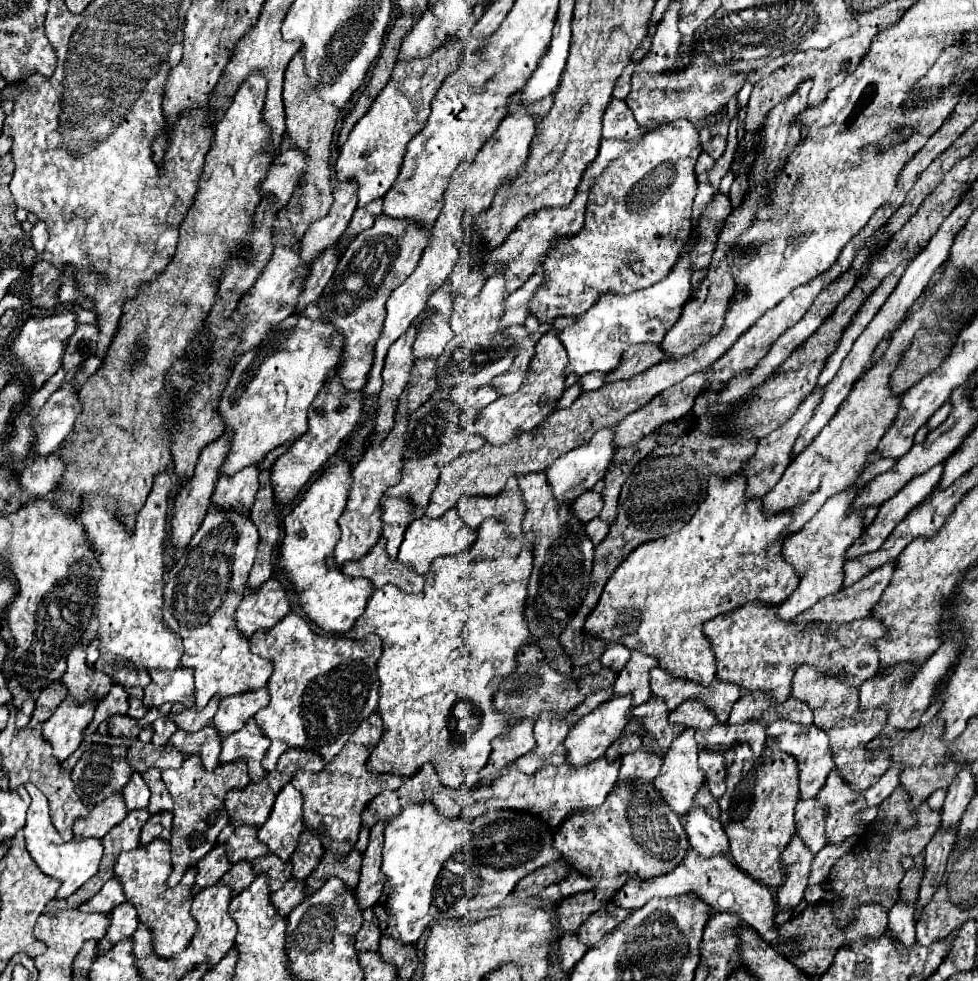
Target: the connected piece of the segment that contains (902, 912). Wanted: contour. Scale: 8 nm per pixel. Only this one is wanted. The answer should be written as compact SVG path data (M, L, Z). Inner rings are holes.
M897 901L889 913L889 925L887 931L893 933L893 937L897 937L897 941L901 941L901 945L905 945L909 949L909 945L915 943L915 919L913 919L913 905L905 905L901 901Z

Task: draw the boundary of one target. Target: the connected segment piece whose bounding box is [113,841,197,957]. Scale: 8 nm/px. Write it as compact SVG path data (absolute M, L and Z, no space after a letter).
M153 841L147 847L133 849L129 853L121 853L121 857L115 863L115 879L121 881L123 893L129 903L135 905L137 917L141 923L147 925L147 929L153 935L153 951L157 957L175 957L179 955L191 941L197 923L191 917L189 909L193 903L191 887L195 883L195 869L189 869L189 873L183 875L181 883L175 887L167 887L167 877L171 873L171 855L169 855L169 843L167 841Z

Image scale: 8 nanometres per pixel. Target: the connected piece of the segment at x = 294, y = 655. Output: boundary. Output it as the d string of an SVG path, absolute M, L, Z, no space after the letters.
M289 613L269 631L257 631L251 639L251 653L257 653L273 663L273 675L269 677L269 705L255 713L255 723L261 733L271 741L265 751L263 769L269 773L275 769L279 755L287 749L307 749L315 751L329 763L341 747L347 743L351 733L377 709L377 659L381 657L381 647L363 647L363 641L343 639L337 635L315 635L309 623L297 613Z

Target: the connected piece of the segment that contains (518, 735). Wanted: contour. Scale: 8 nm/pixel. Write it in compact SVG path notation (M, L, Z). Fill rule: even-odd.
M523 719L517 725L513 725L511 729L507 729L503 739L497 739L493 743L493 751L491 751L489 763L485 765L485 771L497 773L497 771L509 767L517 757L529 753L535 745L533 725L535 725L535 721Z

